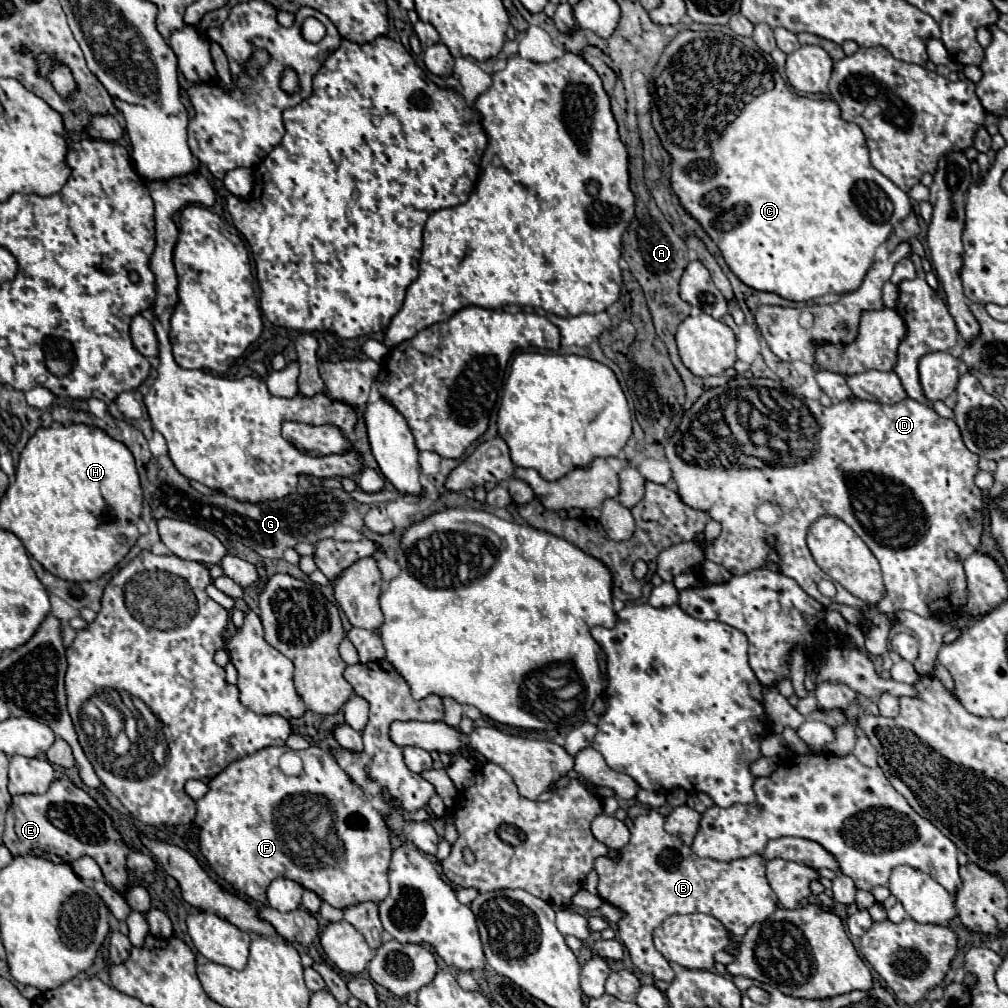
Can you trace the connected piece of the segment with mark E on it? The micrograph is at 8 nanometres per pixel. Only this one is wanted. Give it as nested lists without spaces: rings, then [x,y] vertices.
[[[56,778],[44,794],[14,796],[6,812],[6,828],[2,840],[12,856],[32,854],[56,864],[72,862],[88,854],[100,866],[104,880],[128,900],[132,910],[144,914],[150,908],[148,890],[134,886],[128,880],[126,858],[130,848],[122,840],[122,834],[116,830],[112,818],[96,804],[96,800],[78,788],[70,778]]]

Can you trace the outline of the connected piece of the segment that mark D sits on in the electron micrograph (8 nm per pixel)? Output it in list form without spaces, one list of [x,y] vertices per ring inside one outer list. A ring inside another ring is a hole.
[[[738,376],[726,386],[706,390],[694,402],[694,406],[684,412],[678,430],[666,444],[664,452],[672,466],[680,498],[688,506],[708,512],[710,518],[722,526],[720,536],[710,546],[706,546],[706,558],[722,564],[732,574],[746,574],[766,566],[766,558],[772,550],[772,546],[766,542],[766,536],[772,534],[776,538],[774,548],[780,554],[780,564],[776,570],[794,578],[806,594],[810,594],[822,606],[846,604],[860,608],[862,612],[870,610],[868,602],[852,596],[840,584],[836,584],[838,592],[834,598],[826,598],[818,590],[818,582],[826,578],[826,574],[816,566],[806,546],[806,536],[810,524],[828,514],[844,520],[878,558],[886,586],[884,598],[876,604],[880,614],[894,616],[894,612],[900,610],[910,610],[924,618],[958,614],[958,610],[964,606],[964,600],[968,600],[962,562],[948,560],[946,550],[956,550],[956,554],[964,560],[980,546],[984,502],[982,490],[974,484],[974,476],[978,474],[978,456],[964,446],[956,422],[936,416],[928,404],[906,398],[898,404],[886,406],[880,402],[850,398],[824,408],[818,400],[808,400],[790,388],[784,388],[776,380]],[[714,406],[720,406],[720,410],[724,406],[738,408],[738,416],[742,416],[740,424],[748,434],[746,444],[740,444],[738,438],[734,438],[734,434],[724,424],[724,418],[718,420],[718,424],[714,422],[718,416],[714,414]],[[798,440],[804,440],[806,448],[798,446],[802,444]],[[764,502],[774,502],[782,508],[782,516],[774,526],[766,526],[754,516],[756,508]]]

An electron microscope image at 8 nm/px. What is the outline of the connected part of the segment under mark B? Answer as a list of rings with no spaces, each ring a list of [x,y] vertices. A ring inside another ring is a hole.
[[[630,806],[628,808],[628,818],[626,826],[630,830],[630,842],[618,850],[618,858],[598,858],[596,860],[596,872],[600,876],[598,892],[600,898],[618,906],[624,910],[624,918],[618,922],[618,936],[624,942],[624,946],[630,952],[632,962],[650,976],[656,976],[658,980],[672,982],[674,970],[670,968],[668,960],[654,950],[652,944],[652,932],[662,924],[664,918],[672,914],[692,914],[692,912],[702,912],[710,914],[716,920],[724,924],[728,932],[734,934],[732,942],[738,944],[744,932],[754,924],[754,922],[764,922],[774,910],[776,910],[776,894],[772,892],[766,872],[764,872],[764,858],[762,856],[746,856],[740,860],[730,860],[730,862],[718,862],[718,860],[708,860],[696,856],[690,846],[686,846],[678,836],[672,836],[664,830],[666,816],[660,814],[654,808],[648,806]]]

